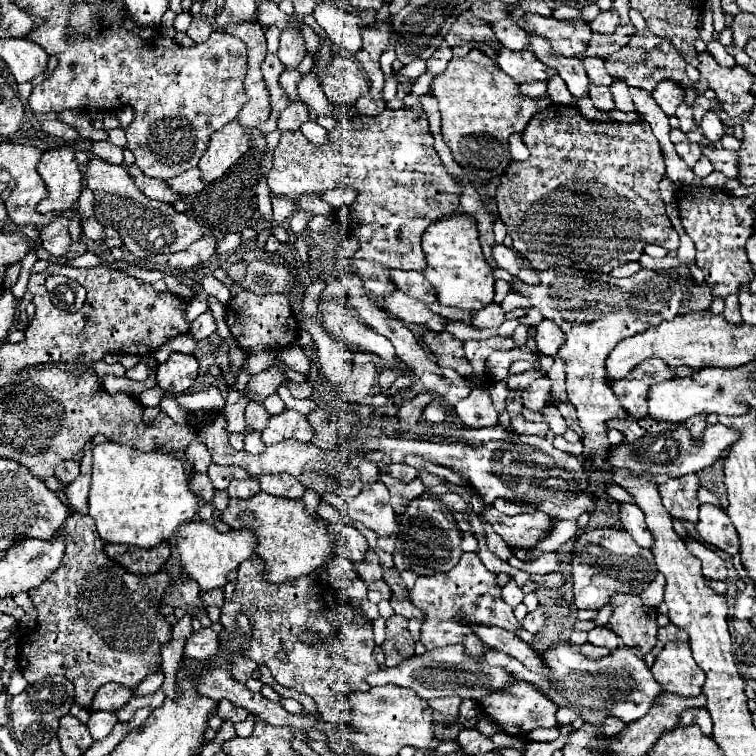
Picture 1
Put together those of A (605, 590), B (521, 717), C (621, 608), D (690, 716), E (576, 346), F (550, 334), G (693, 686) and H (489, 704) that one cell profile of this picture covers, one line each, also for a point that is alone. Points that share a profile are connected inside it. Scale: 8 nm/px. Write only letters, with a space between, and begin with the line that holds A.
A
B H
C
D
E
F
G

